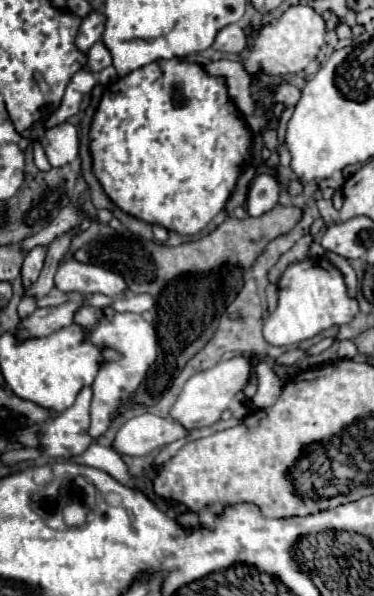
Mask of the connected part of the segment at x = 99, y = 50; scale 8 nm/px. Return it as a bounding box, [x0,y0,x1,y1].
[87,42,111,72]

